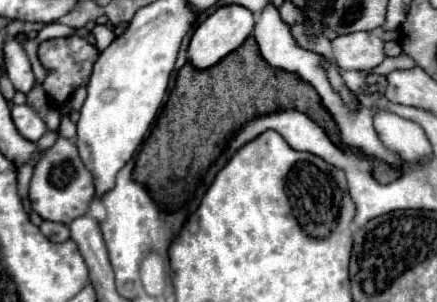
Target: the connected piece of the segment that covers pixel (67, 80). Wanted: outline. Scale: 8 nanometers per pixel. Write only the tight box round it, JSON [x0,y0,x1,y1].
[38,37,98,105]

